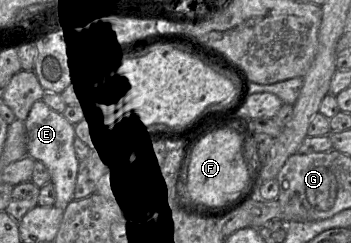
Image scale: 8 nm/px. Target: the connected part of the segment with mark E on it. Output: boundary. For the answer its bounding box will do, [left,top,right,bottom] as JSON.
[24,100,79,209]

